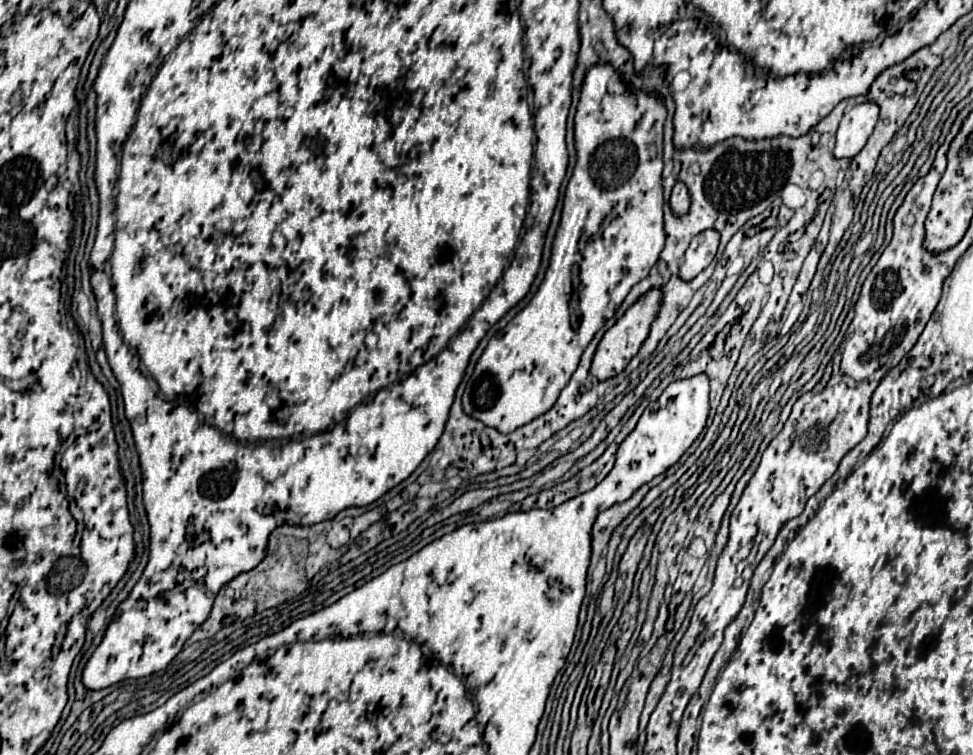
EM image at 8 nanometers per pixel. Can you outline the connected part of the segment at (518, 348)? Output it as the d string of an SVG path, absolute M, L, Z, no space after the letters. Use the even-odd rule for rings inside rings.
M594 66L594 70L586 70L586 78L582 80L582 90L580 90L580 102L578 102L578 108L576 108L576 116L574 116L574 140L576 140L576 166L574 166L574 174L566 186L566 194L564 194L564 206L562 206L562 218L560 218L560 226L556 230L556 236L554 236L554 244L552 244L552 256L550 256L550 264L548 264L548 270L544 274L544 280L538 288L538 292L534 294L534 298L528 302L528 306L524 306L518 316L514 316L506 328L504 328L504 334L502 338L490 338L488 346L484 348L482 356L478 358L476 366L474 366L474 374L470 378L470 382L466 384L466 390L464 390L464 398L462 398L462 404L464 404L464 412L470 414L472 418L484 422L486 426L490 428L496 428L498 432L514 432L516 428L520 426L526 426L528 422L532 422L534 418L542 416L544 412L548 412L558 394L562 392L562 388L568 384L572 372L576 370L578 362L580 362L580 356L584 352L584 348L590 344L590 340L594 338L594 334L606 324L608 318L614 316L614 312L618 310L618 306L622 304L622 300L626 298L626 294L630 292L630 288L634 284L638 284L648 272L650 268L656 264L658 260L658 254L662 252L664 248L664 220L662 220L662 206L664 206L664 198L662 198L662 126L664 126L664 120L666 120L666 106L662 102L660 96L656 94L646 94L644 90L640 88L634 88L630 86L628 82L622 82L622 78L618 78L618 74L614 74L614 70L610 70L610 66ZM600 144L606 144L608 152L598 152L596 146ZM608 164L614 164L614 172L606 174L610 178L602 180L600 174L602 170L606 168L608 170Z

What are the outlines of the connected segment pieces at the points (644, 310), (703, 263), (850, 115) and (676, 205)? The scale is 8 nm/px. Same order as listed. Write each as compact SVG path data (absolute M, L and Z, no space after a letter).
M648 290L646 294L642 294L642 298L638 298L638 302L634 302L622 318L616 320L616 324L612 328L606 330L606 334L602 336L598 350L594 354L592 366L590 366L590 374L594 378L598 378L598 382L606 382L606 378L614 378L616 374L620 374L628 362L638 354L642 342L648 338L650 334L650 326L654 322L654 318L658 316L658 306L662 304L662 294L658 294L658 290Z
M704 230L696 234L686 250L686 260L680 268L680 278L692 280L698 272L702 272L714 260L718 244L720 244L718 230Z
M862 102L862 104L856 104L852 110L848 110L842 116L842 122L836 132L834 156L836 158L856 156L864 148L876 122L878 122L876 102Z
M676 182L676 186L672 188L670 196L670 208L674 216L682 216L686 214L690 208L690 195L688 188L682 182Z

